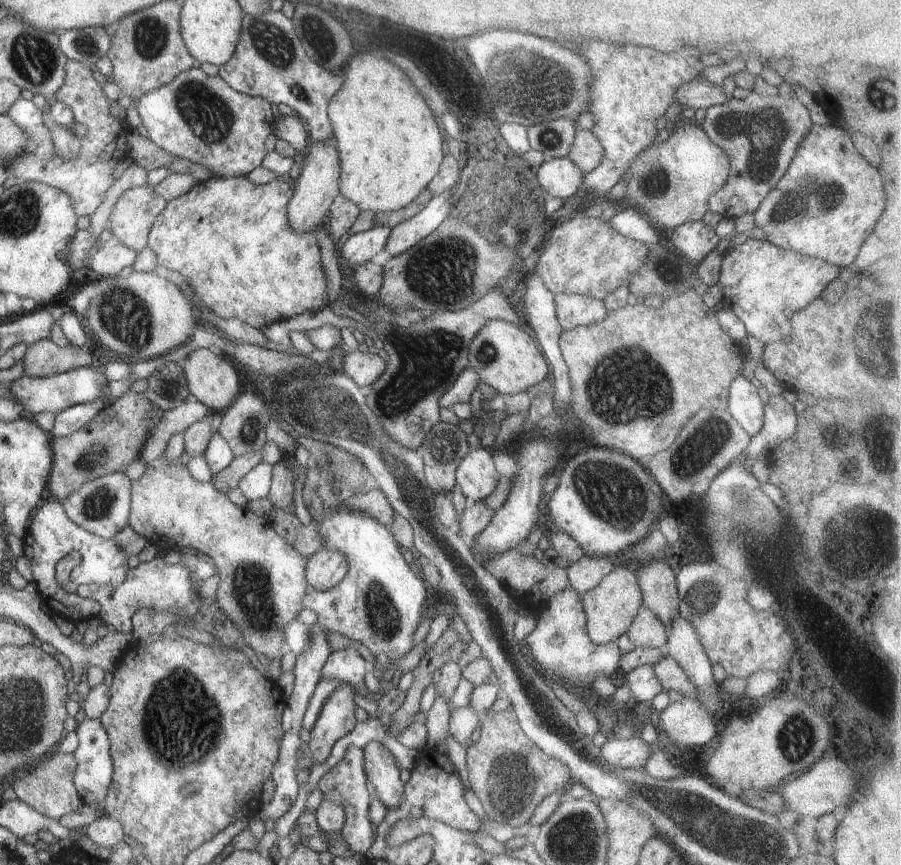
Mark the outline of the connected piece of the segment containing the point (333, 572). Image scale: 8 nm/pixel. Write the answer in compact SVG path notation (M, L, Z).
M322 547L308 557L305 577L310 587L327 591L346 576L347 570L348 561L344 554Z

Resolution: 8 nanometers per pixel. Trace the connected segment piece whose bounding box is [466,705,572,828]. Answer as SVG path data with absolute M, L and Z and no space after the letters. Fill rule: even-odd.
M512 705L506 711L495 713L488 710L480 716L481 735L477 742L466 750L466 767L470 787L479 798L486 815L494 822L519 827L522 823L530 822L532 814L546 796L560 792L572 783L570 769L559 760L548 756L539 746L533 744L521 729Z

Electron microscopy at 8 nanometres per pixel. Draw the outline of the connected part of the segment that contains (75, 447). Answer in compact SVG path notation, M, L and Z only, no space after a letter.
M132 388L104 407L79 431L67 437L53 437L55 467L48 479L50 498L61 501L78 491L85 482L110 473L125 474L132 462L140 460L144 442L159 424L163 412L142 391Z

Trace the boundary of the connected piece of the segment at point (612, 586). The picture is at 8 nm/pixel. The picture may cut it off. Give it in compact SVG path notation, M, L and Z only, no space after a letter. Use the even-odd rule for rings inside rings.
M626 565L614 566L596 588L581 594L581 601L587 616L588 636L596 645L609 643L627 633L636 615L643 608L643 594L636 573Z

